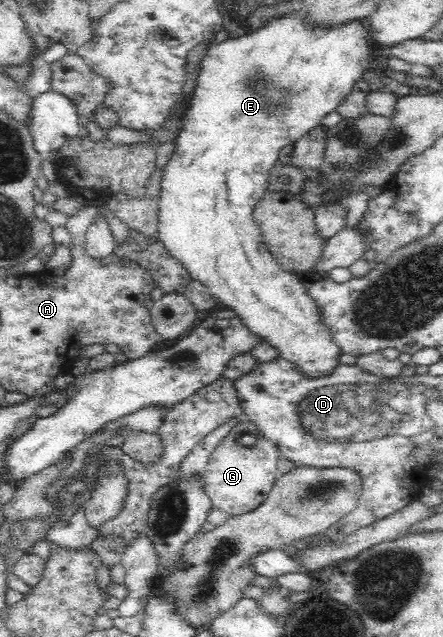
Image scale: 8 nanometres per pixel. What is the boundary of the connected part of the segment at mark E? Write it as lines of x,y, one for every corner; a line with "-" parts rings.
285,16
282,19
272,20
263,28
257,29
255,32
240,36
234,39
227,39
220,43
211,44
206,51
206,55
202,57
201,67
196,80
196,88
194,89
194,97
190,102
189,107
184,114
182,120
182,129
179,130
176,138
175,153
171,156
167,164
160,172
160,197
158,199
158,240
163,243
167,253
177,259
190,274
190,278
198,280
209,289
210,295
217,302
225,304
227,309
231,309
237,313
239,319
247,330
259,337
263,342
275,348
277,356
283,360
287,360
289,364
293,364
294,368
301,375
309,377
309,379
318,379
327,376
339,366
339,357
341,356
340,346
332,337
328,324
324,323
318,304
309,296
306,281
299,281
297,275
293,275
290,271
285,271
273,258
273,255
265,249
263,241
261,241
261,232
253,220
252,212
254,206
263,198
268,188
268,174
273,165
277,163
277,159
283,148
293,145
309,130
316,128
321,120
328,114
336,111
348,95
353,91
354,85
360,79
364,79
367,73
367,66
371,61
369,56
368,44
369,32
363,20
353,21
349,24
339,25
331,29
321,29
321,27
305,27
301,23
300,16

